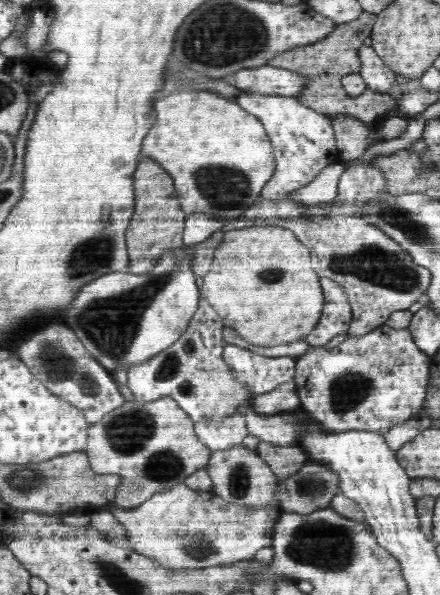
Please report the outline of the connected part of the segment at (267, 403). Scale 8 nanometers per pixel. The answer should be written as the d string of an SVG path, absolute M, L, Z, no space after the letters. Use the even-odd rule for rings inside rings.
M293 380L280 384L272 392L253 397L250 406L262 417L276 415L283 411L294 411L301 406L297 384Z

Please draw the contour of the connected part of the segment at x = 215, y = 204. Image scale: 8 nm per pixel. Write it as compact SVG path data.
M194 90L174 92L153 102L156 124L145 139L141 157L150 157L172 176L176 195L185 215L204 213L222 217L231 226L244 223L246 209L260 200L262 189L275 170L274 150L262 121L244 110L236 100L230 101L220 93Z

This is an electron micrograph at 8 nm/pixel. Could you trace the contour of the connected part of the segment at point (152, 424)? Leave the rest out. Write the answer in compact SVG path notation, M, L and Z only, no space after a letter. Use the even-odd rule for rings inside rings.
M169 396L147 403L125 401L120 408L105 414L100 422L89 426L84 451L94 472L122 477L114 504L124 511L184 483L190 474L207 469L211 457L208 445L198 439L193 419Z

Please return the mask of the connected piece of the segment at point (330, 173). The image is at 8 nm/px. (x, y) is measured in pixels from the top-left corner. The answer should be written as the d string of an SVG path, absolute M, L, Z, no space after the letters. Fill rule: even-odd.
M343 163L328 165L321 173L301 189L289 194L292 202L302 203L310 207L323 207L336 199L338 182L344 172Z

